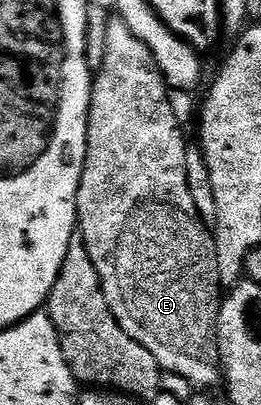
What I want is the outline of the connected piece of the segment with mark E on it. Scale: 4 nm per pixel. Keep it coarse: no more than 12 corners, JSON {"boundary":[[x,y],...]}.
{"boundary":[[104,32],[76,191],[113,318],[218,380],[216,241],[170,89]]}

